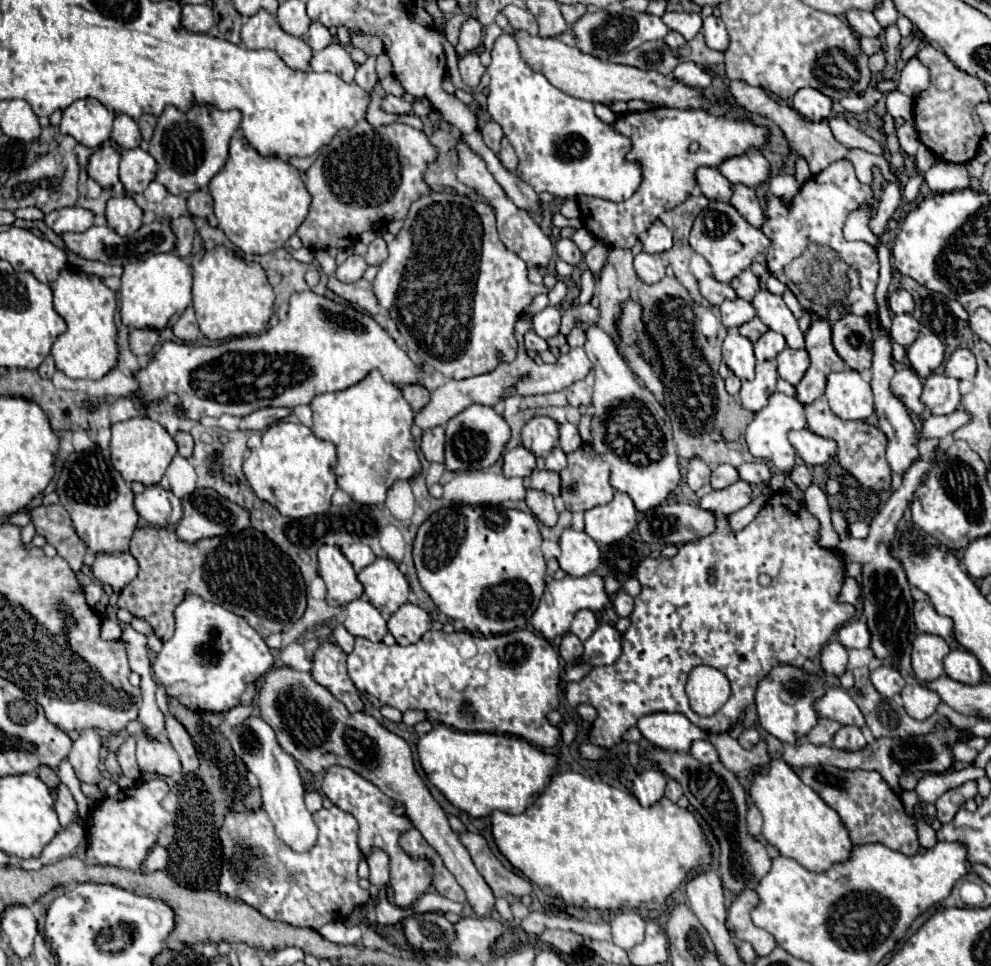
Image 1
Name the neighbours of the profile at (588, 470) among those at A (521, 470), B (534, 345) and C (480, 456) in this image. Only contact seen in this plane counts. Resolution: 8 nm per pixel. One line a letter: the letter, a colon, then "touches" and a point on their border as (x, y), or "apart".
A: apart
B: apart
C: apart

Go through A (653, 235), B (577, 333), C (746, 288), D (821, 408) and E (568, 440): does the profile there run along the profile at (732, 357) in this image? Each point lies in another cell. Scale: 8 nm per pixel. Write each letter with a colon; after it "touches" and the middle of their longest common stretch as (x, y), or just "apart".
A: apart
B: apart
C: apart
D: apart
E: apart

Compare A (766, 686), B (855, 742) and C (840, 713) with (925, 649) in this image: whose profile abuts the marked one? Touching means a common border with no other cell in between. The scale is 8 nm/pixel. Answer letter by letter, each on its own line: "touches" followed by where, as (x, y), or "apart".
A: apart
B: apart
C: apart

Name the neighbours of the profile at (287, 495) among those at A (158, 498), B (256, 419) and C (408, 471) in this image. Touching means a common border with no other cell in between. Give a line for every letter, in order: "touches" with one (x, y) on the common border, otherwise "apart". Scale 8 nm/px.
A: apart
B: touches (275, 422)
C: touches (335, 452)

